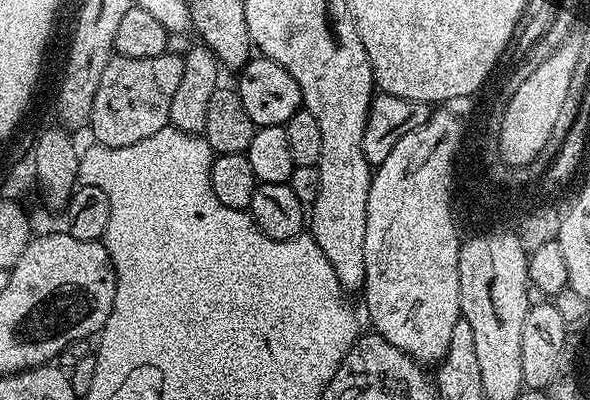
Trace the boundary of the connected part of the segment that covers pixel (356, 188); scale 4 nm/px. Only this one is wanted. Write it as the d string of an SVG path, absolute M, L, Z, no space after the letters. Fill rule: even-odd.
M321 143L321 159L318 167L321 175L321 192L309 209L310 235L317 243L317 247L325 251L325 259L333 263L337 279L342 283L344 290L362 290L365 283L365 219L373 166L365 159L361 143Z

